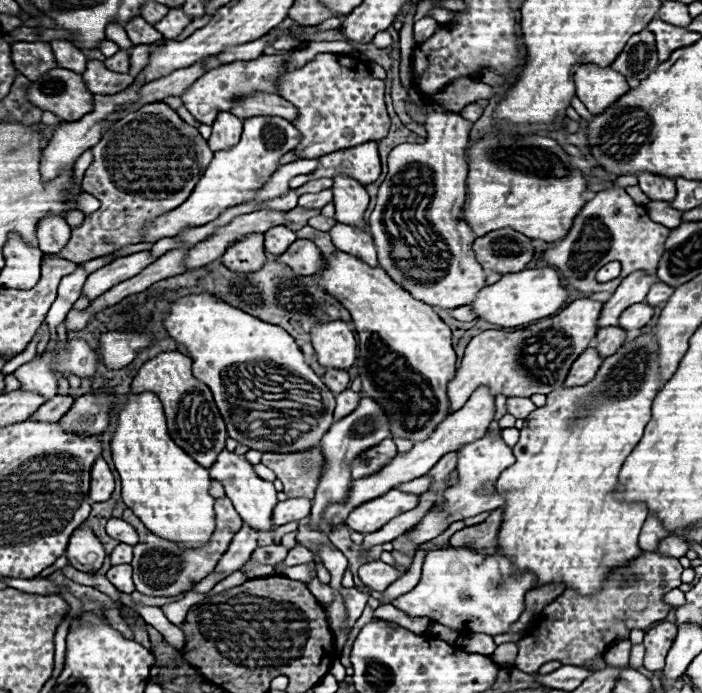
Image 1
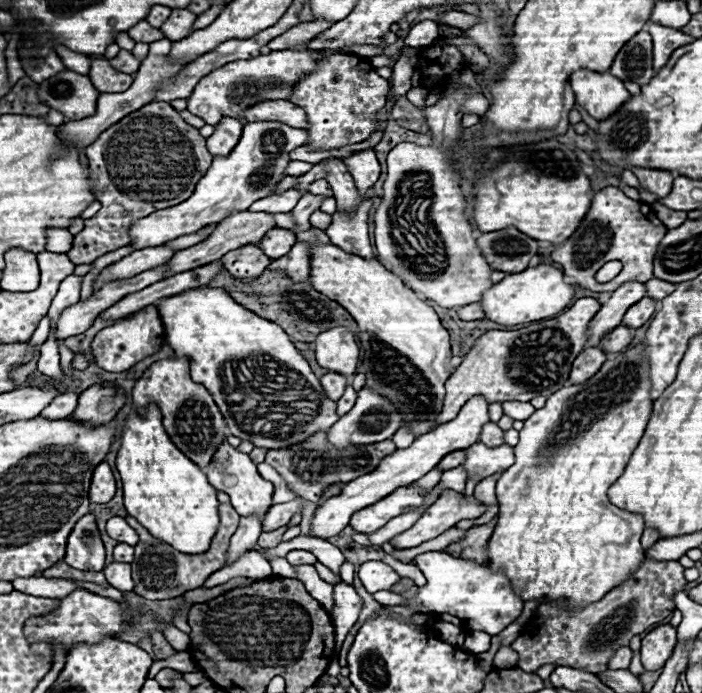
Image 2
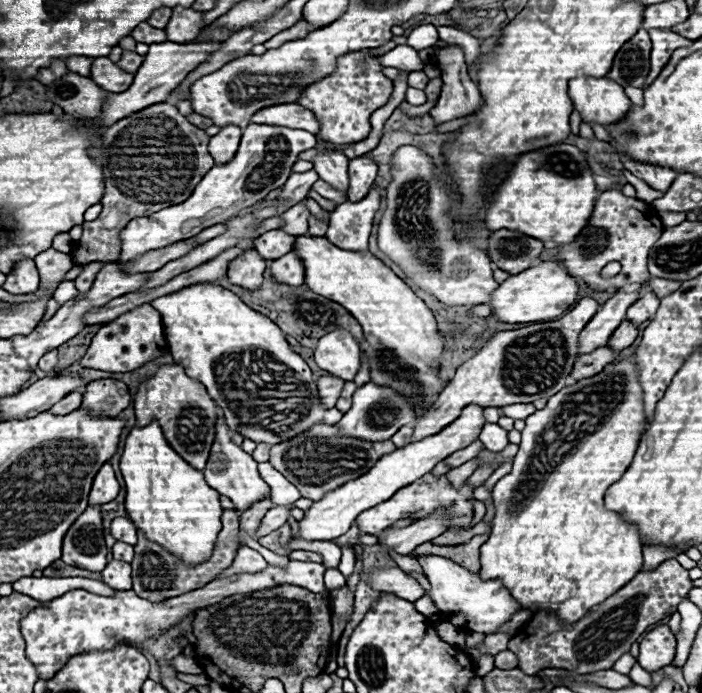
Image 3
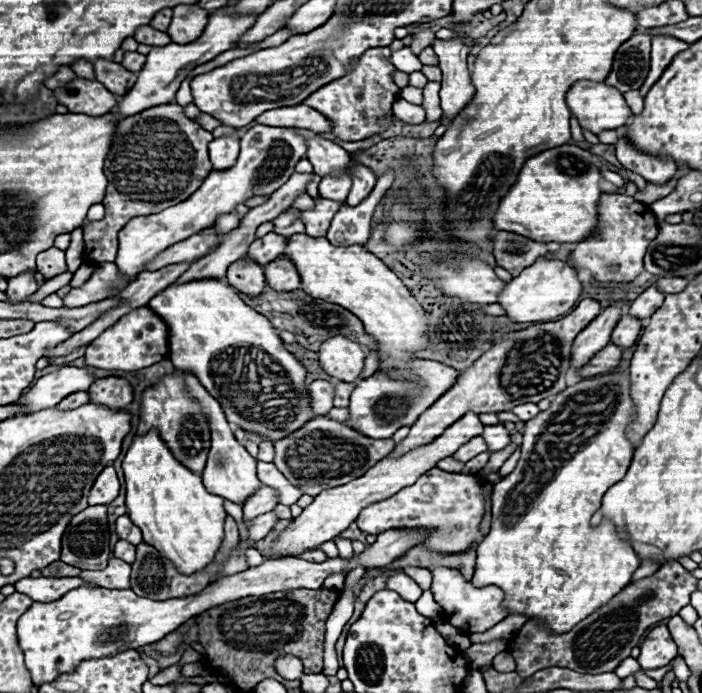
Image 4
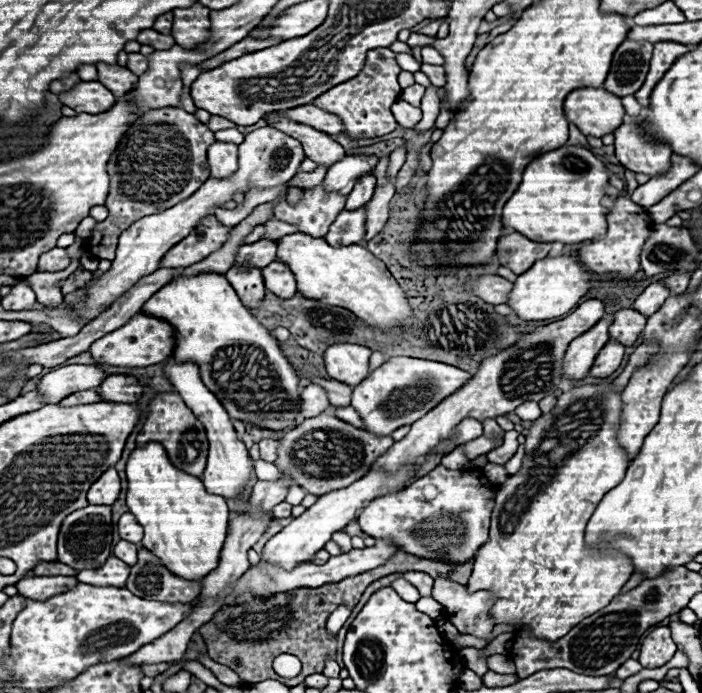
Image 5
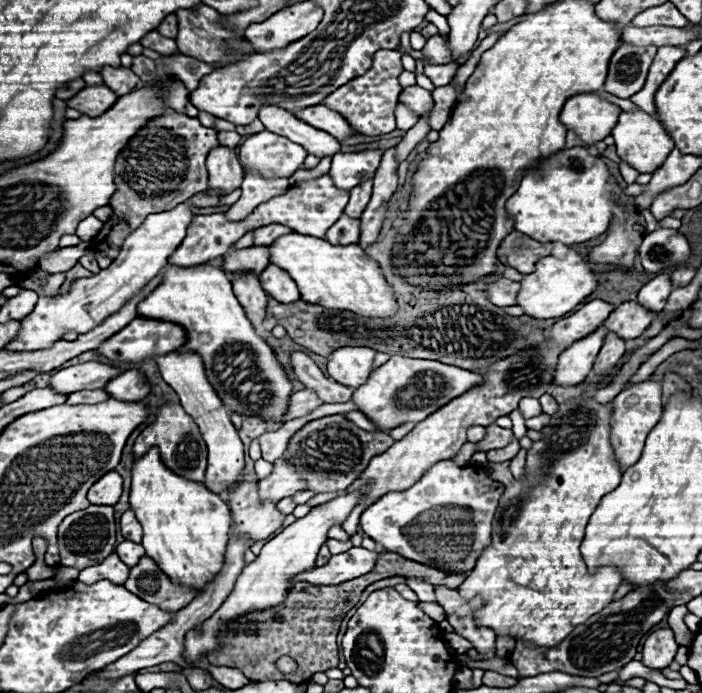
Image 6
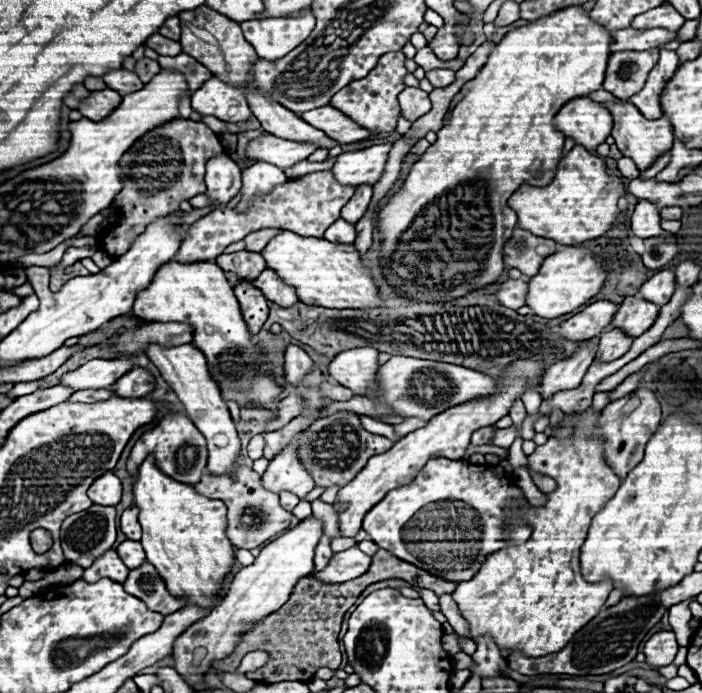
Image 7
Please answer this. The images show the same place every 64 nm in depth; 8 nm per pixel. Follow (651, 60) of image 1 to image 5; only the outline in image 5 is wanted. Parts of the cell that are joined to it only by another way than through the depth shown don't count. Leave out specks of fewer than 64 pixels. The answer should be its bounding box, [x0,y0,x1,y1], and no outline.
[604,40,652,98]

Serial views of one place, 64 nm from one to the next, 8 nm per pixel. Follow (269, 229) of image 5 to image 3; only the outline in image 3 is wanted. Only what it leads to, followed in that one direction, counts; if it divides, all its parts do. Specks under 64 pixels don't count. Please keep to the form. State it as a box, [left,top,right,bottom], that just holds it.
[280,204,310,236]

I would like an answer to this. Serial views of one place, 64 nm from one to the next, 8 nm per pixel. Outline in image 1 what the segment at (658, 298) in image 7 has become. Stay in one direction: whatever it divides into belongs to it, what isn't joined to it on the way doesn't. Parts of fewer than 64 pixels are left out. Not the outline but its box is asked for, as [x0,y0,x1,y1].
[618,302,654,330]

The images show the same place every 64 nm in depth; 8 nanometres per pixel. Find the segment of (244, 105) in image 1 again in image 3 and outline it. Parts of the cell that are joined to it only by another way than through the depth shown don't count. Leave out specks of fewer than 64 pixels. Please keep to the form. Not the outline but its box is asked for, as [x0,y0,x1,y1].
[250,104,318,134]

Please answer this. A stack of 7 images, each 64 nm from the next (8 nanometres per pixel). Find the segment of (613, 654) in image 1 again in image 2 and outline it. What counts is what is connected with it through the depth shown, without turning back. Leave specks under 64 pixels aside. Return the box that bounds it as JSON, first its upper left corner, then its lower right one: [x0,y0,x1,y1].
[610,648,632,670]

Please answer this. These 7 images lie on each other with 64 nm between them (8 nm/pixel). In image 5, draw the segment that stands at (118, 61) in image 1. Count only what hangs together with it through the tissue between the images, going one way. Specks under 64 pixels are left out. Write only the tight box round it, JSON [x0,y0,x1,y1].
[128,54,148,76]

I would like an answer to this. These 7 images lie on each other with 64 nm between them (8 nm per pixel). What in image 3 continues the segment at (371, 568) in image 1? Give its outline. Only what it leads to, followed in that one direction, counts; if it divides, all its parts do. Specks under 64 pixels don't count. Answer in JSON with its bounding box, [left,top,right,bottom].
[368,567,424,602]

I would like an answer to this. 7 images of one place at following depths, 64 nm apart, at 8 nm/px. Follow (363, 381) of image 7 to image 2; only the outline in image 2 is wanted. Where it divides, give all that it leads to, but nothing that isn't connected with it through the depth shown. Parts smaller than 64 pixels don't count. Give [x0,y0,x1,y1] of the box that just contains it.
[314,326,360,378]

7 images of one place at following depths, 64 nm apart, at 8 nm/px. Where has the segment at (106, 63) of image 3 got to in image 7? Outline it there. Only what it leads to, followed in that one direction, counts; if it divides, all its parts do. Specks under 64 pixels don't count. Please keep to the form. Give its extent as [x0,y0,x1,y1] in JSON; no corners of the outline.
[104,68,144,96]

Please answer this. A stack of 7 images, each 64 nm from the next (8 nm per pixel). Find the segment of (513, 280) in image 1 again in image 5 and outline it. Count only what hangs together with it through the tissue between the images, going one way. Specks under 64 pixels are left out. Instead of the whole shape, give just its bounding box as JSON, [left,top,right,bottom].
[508,256,590,320]

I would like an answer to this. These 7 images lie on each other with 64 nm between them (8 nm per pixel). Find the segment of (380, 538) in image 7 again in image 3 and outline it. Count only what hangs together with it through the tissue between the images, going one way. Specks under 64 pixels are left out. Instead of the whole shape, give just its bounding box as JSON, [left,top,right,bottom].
[354,472,474,534]

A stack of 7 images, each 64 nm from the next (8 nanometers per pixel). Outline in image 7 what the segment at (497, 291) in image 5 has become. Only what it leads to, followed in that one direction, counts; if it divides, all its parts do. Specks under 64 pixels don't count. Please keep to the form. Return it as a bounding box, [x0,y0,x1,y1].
[498,280,528,310]

